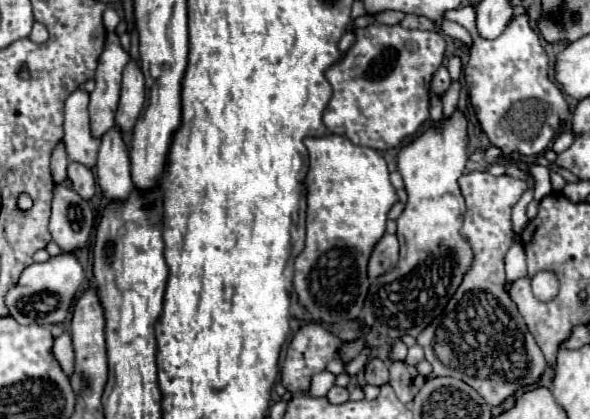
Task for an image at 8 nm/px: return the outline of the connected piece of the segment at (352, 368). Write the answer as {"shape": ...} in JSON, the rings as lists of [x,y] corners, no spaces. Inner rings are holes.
{"shape":[[[367,345],[367,347],[363,349],[360,355],[346,366],[346,373],[350,376],[353,376],[361,371],[366,364],[369,352],[370,346]]]}

